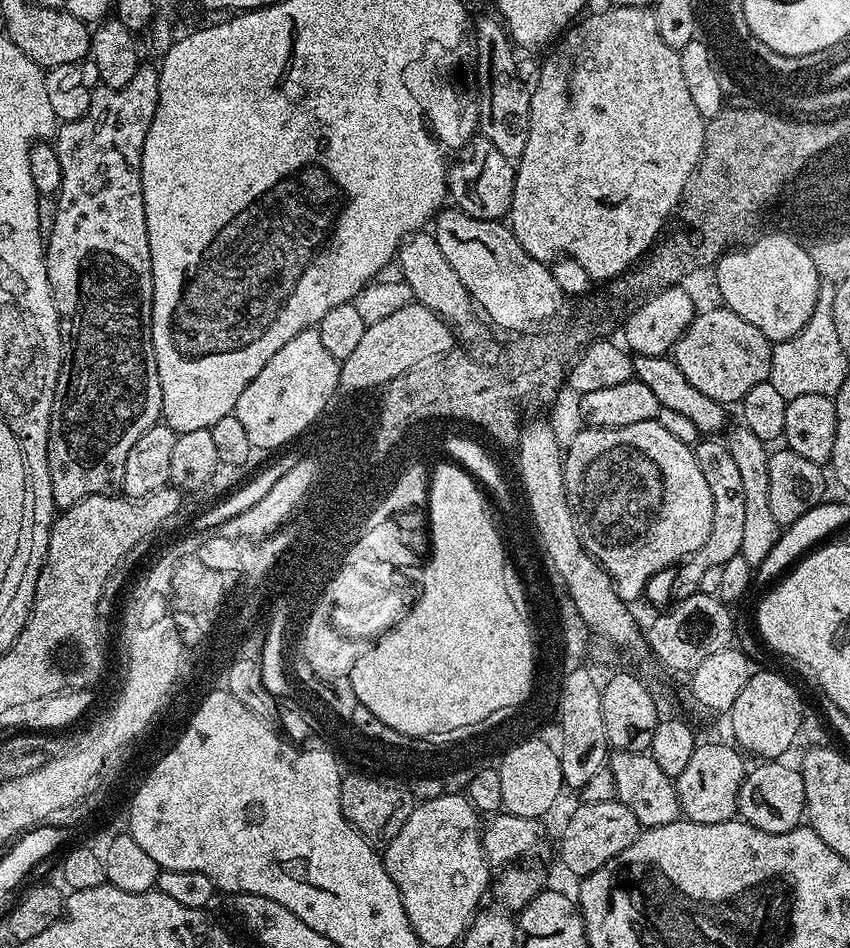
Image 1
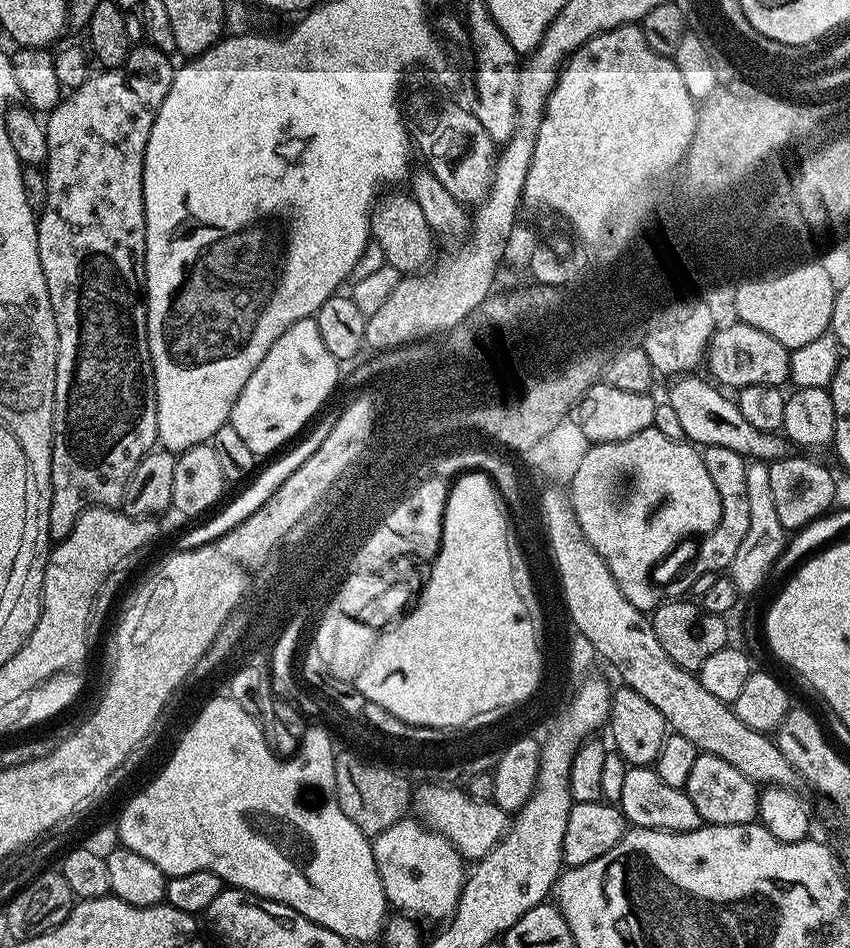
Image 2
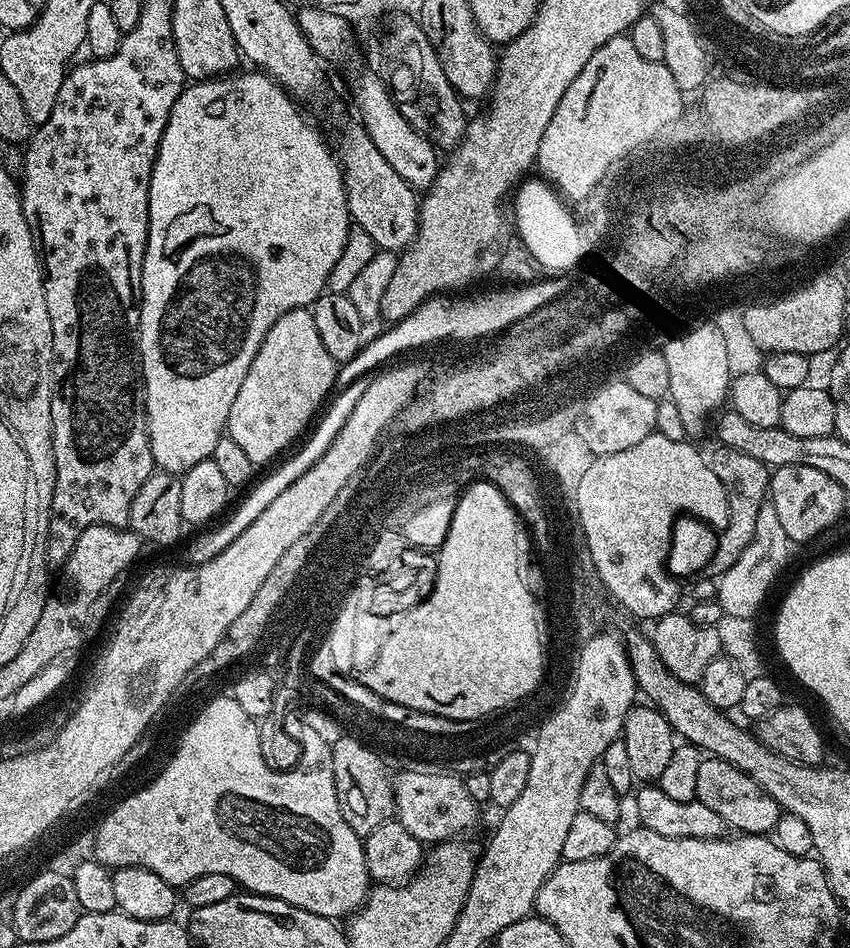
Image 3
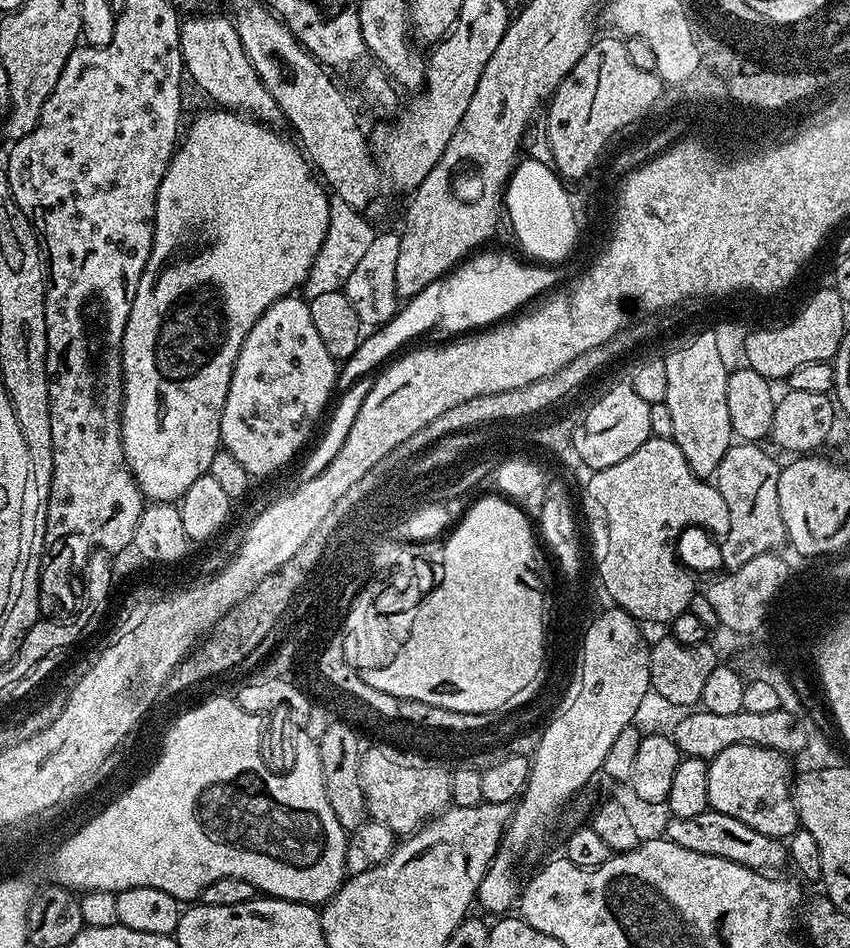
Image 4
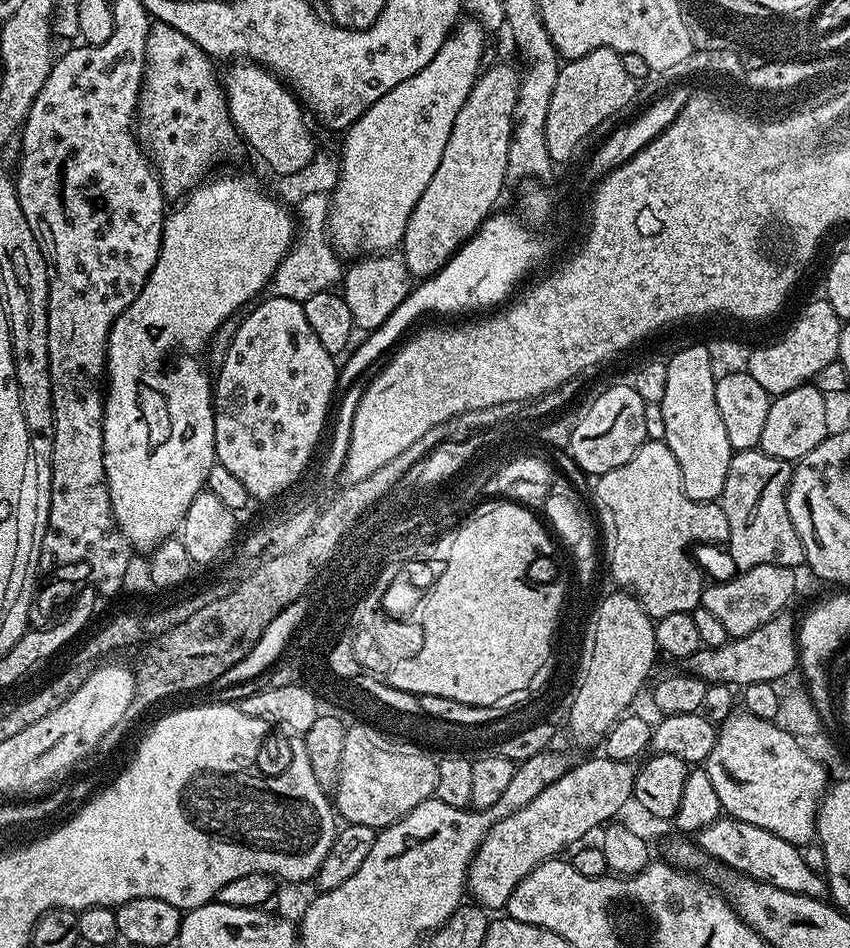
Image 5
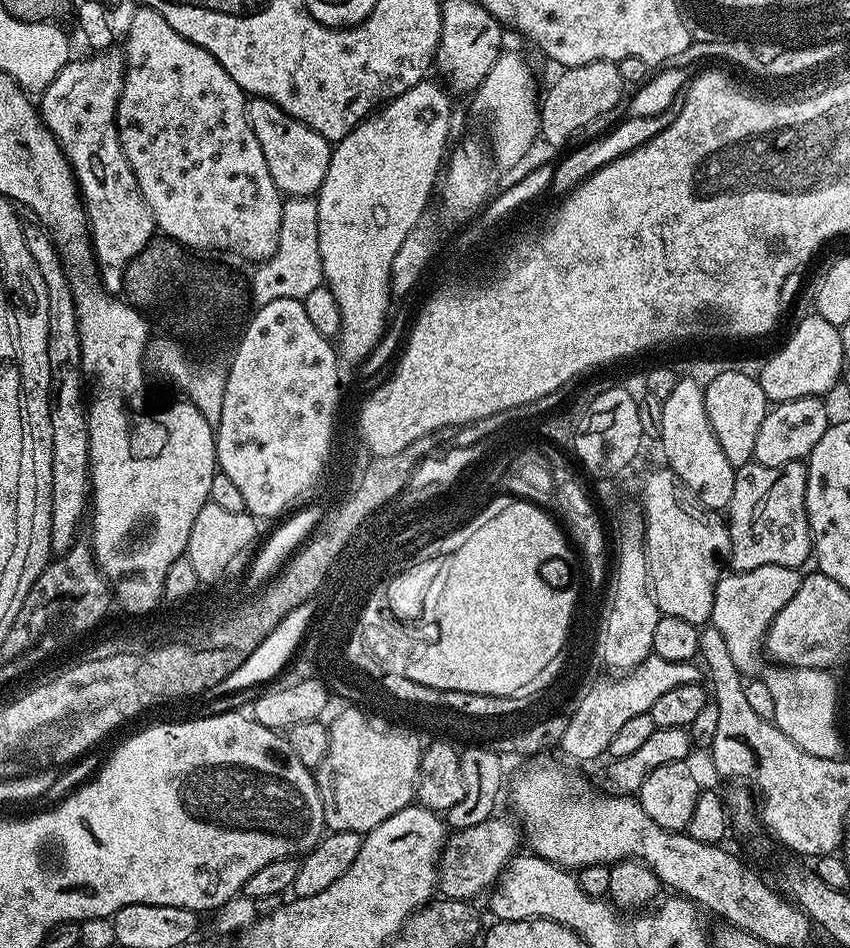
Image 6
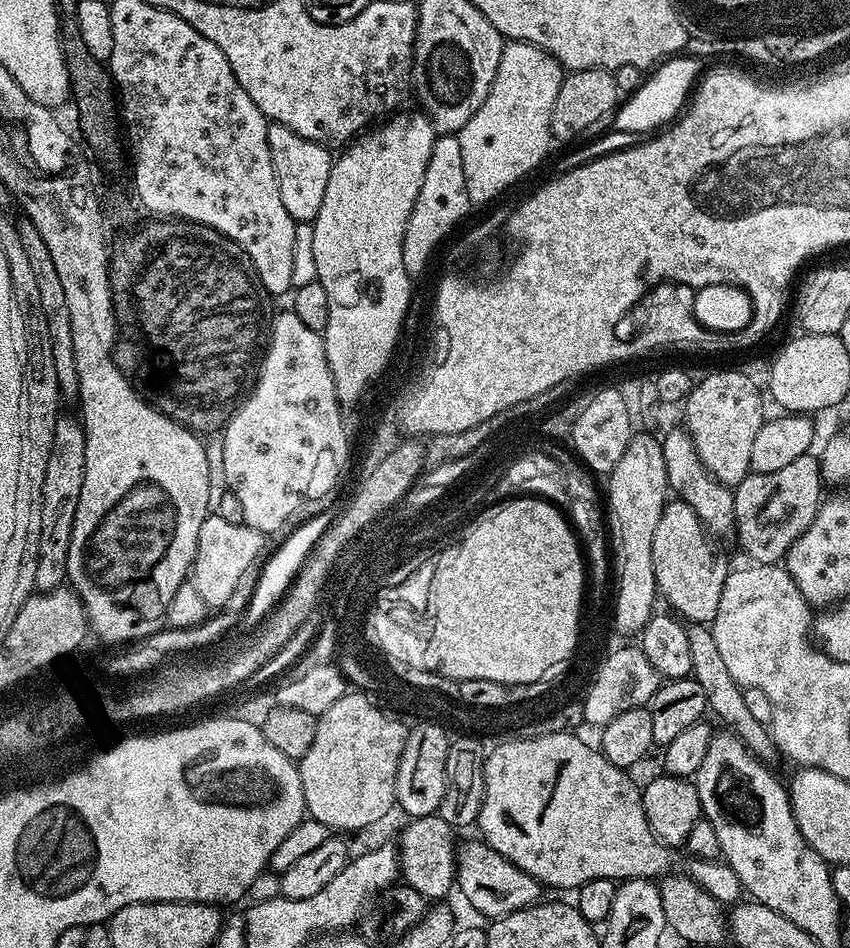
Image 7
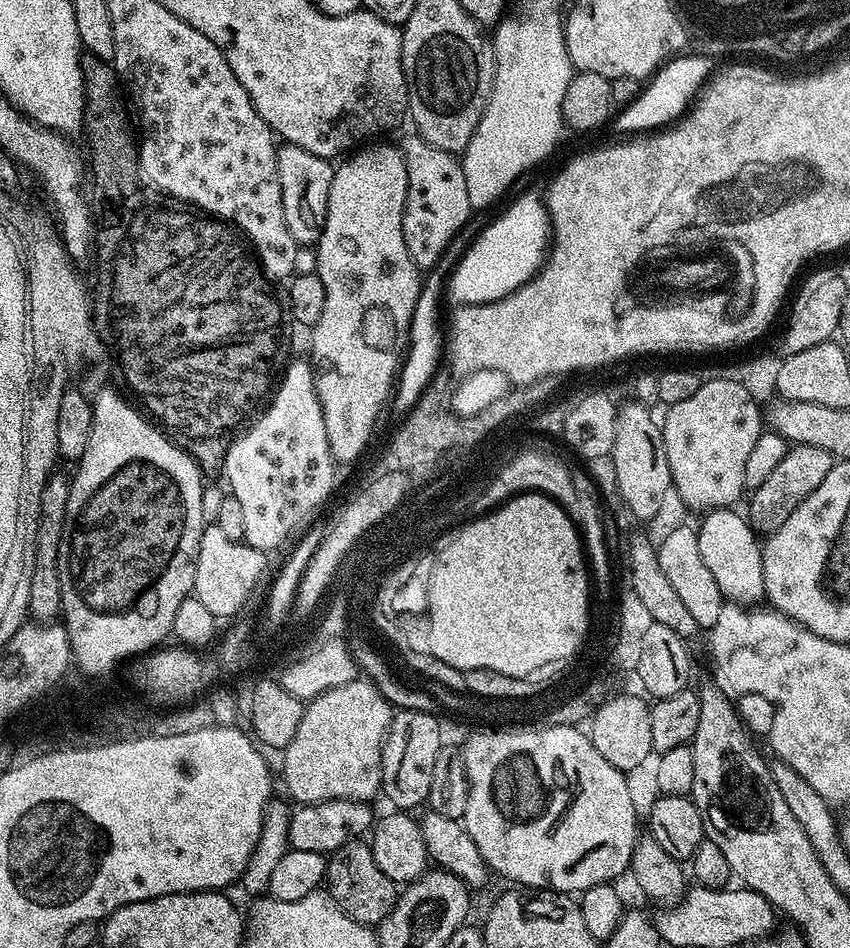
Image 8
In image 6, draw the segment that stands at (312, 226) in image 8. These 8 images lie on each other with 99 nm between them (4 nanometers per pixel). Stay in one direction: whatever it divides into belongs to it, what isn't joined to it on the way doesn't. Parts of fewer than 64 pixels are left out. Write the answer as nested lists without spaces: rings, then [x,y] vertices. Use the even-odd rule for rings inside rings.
[[[249,99],[248,121],[254,130],[254,138],[258,138],[258,146],[262,146],[262,155],[266,157],[266,167],[270,169],[270,178],[274,178],[274,186],[278,186],[285,197],[315,197],[330,166],[333,149],[330,141],[269,100]]]

